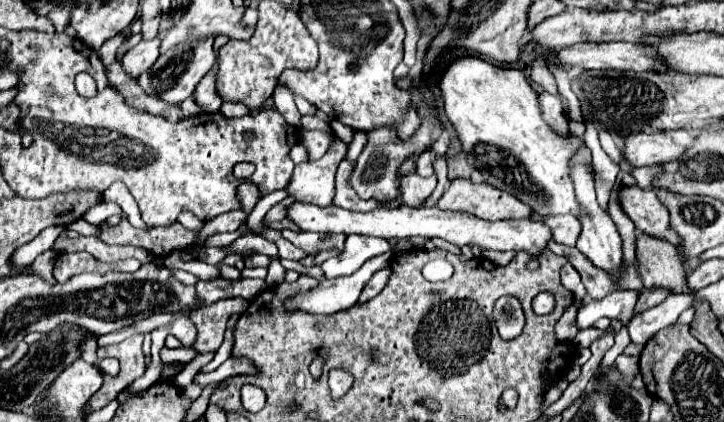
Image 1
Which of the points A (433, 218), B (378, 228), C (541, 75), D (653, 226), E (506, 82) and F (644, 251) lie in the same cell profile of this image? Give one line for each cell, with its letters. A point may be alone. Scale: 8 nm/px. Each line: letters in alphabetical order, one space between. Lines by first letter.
A B
C
D
E
F

